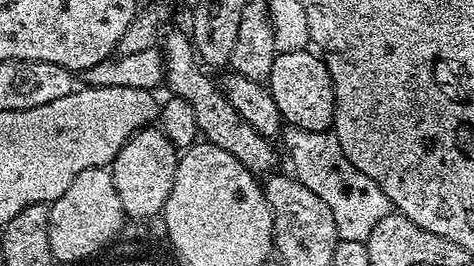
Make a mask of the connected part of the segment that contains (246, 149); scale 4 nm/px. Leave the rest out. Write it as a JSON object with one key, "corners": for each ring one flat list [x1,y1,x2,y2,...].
{"corners":[[186,32,169,33,161,41,161,52,165,58,165,85,171,88,170,92,174,96,191,104,202,140,206,144,221,147,221,151,229,151,229,155,233,155,233,159,237,159,250,173,270,174,276,168,275,149,271,146,274,144,255,131,249,123,245,123,245,119,233,111,233,103,229,103,222,88,206,77,208,74,191,44,190,36]]}

